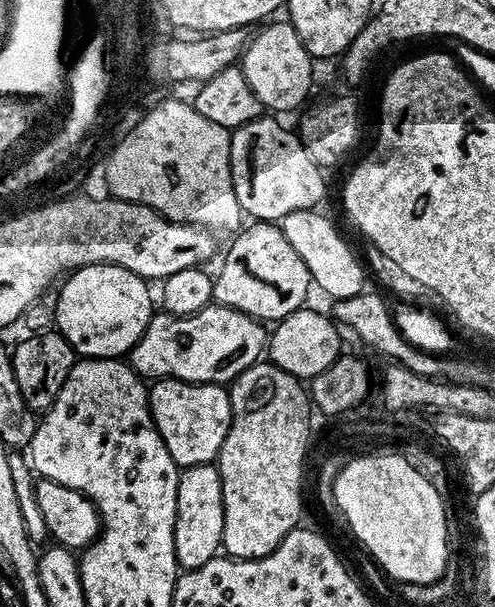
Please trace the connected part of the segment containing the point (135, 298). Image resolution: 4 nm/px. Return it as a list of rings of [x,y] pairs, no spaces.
[[[86,264],[83,268],[74,269],[62,284],[63,289],[55,300],[54,327],[67,339],[76,353],[80,357],[97,360],[126,357],[141,338],[141,334],[145,334],[153,315],[148,281],[116,264]]]

